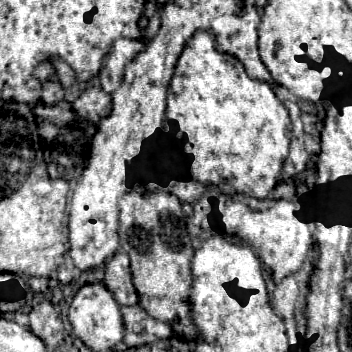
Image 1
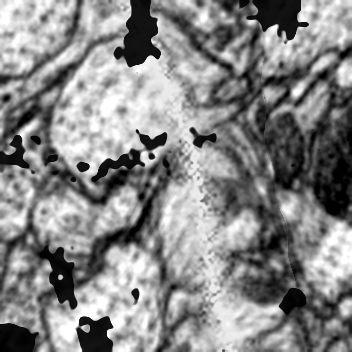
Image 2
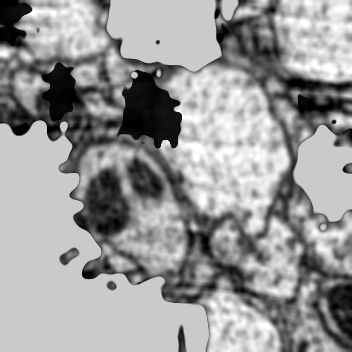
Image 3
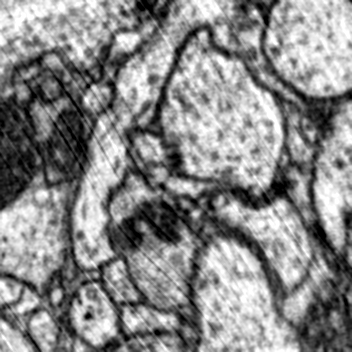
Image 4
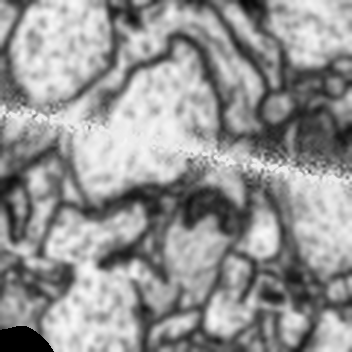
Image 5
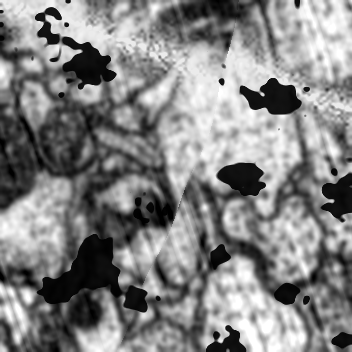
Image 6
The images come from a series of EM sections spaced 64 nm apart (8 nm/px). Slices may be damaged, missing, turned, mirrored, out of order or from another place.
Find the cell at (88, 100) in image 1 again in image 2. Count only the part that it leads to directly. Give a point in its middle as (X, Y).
(232, 89)

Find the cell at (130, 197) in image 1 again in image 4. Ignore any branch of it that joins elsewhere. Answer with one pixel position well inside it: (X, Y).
(143, 225)

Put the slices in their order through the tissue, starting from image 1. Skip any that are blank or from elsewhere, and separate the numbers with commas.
1, 4, 5, 2, 6, 3

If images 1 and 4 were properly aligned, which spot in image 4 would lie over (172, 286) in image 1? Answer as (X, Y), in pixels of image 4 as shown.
(173, 282)

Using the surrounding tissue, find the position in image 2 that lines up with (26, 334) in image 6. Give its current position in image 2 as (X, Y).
(351, 338)

